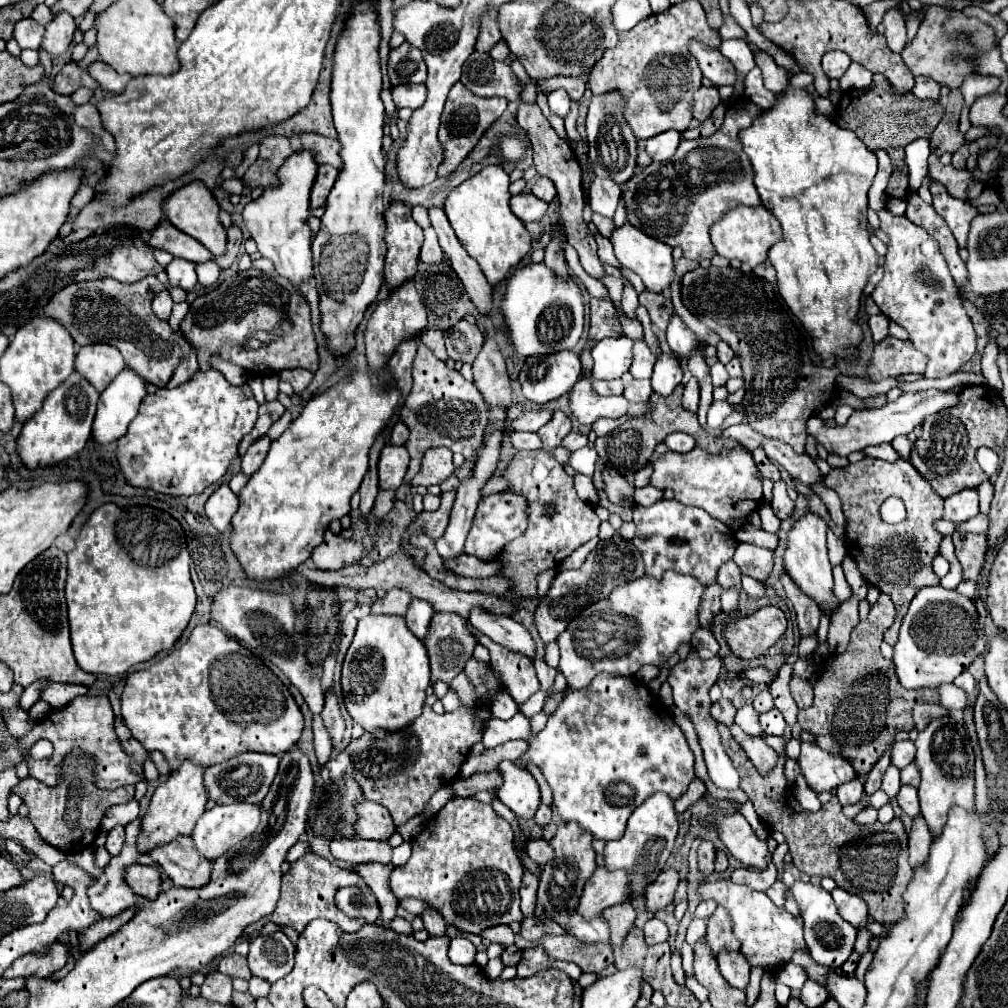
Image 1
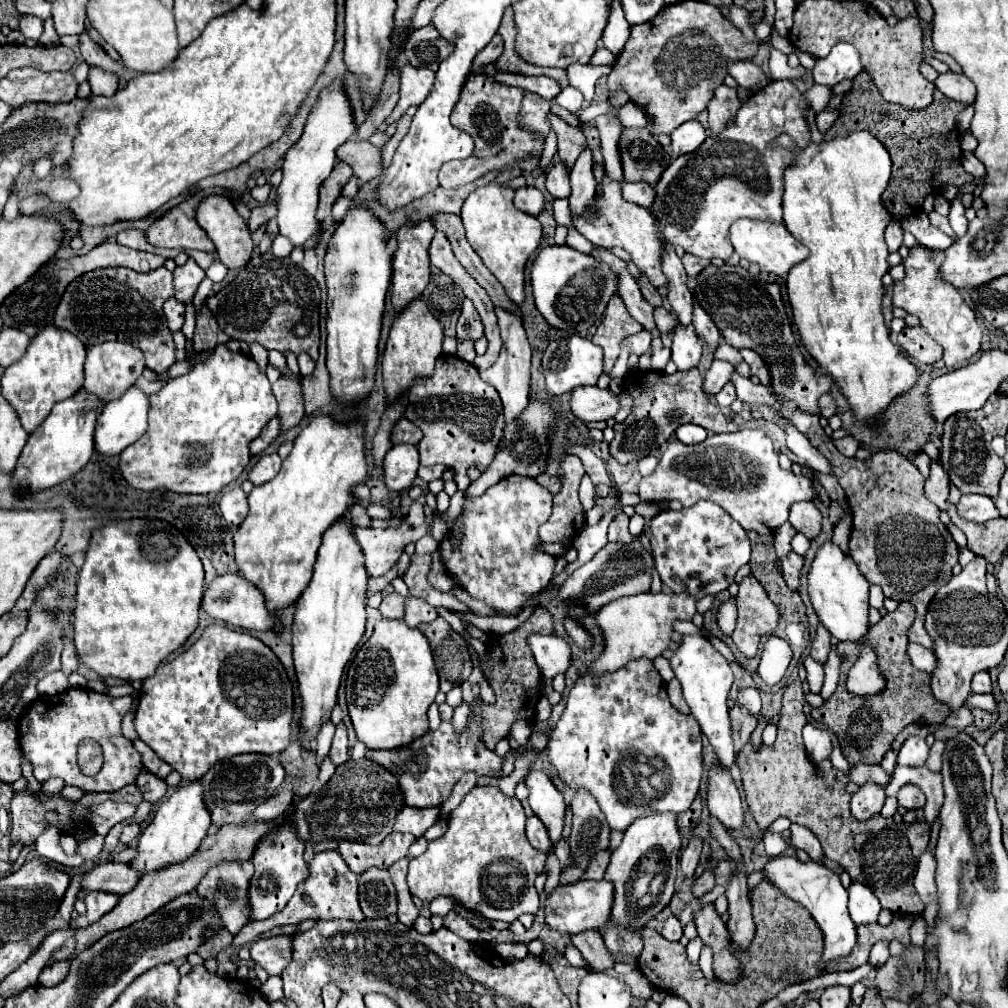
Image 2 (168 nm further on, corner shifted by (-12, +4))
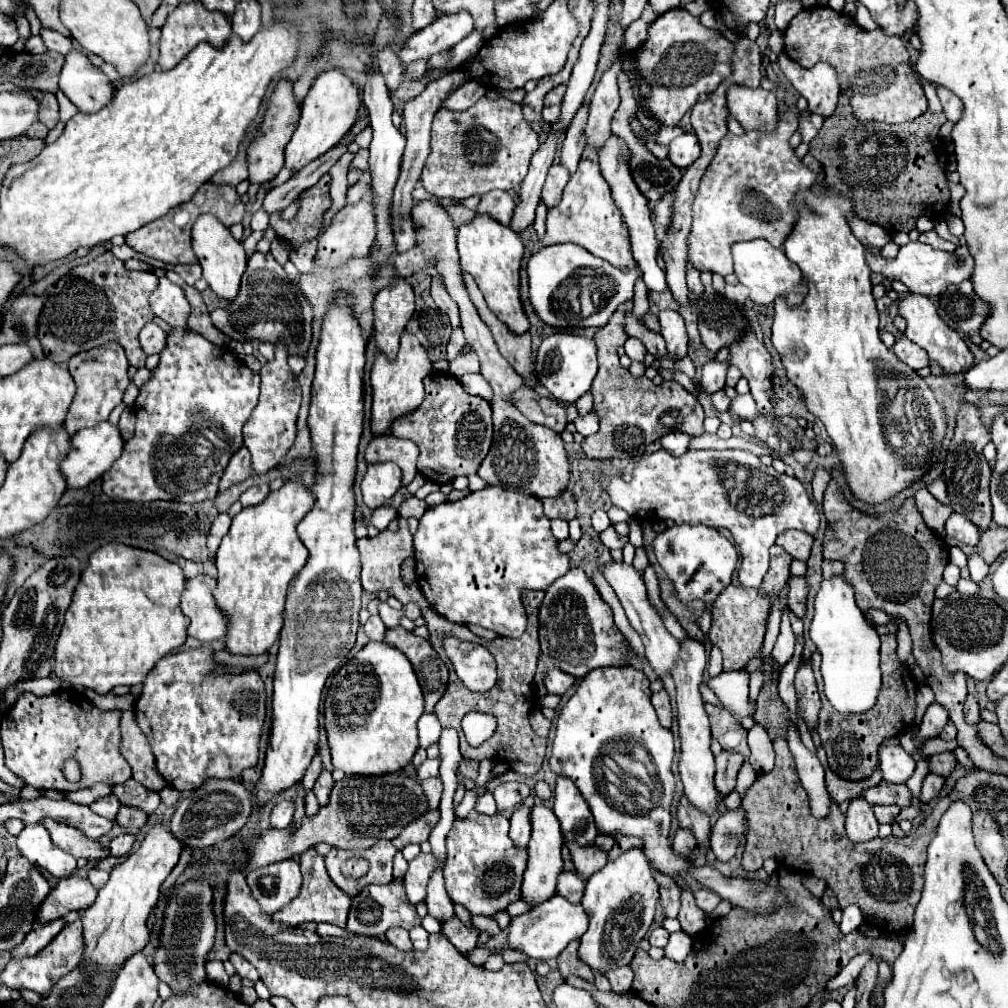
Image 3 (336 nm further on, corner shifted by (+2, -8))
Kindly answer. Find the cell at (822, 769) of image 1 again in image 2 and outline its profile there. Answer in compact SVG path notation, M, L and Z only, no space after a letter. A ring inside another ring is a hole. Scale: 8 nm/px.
M869 764L853 766L847 776L851 778L851 782L857 782L857 784L875 782L879 786L887 786L891 782L891 774L887 774L881 766L869 766Z

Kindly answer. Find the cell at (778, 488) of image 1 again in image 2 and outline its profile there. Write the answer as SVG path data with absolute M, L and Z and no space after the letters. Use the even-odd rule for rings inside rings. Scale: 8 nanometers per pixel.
M795 502L789 512L791 526L805 534L807 540L815 540L821 532L821 512L811 502Z

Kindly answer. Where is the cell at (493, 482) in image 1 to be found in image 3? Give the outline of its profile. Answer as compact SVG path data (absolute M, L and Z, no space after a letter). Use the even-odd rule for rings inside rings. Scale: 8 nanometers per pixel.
M567 490L561 492L561 496L557 496L557 498L541 498L541 502L543 502L545 516L549 520L561 518L561 520L569 522L575 516L575 502L573 502L571 492L567 492Z

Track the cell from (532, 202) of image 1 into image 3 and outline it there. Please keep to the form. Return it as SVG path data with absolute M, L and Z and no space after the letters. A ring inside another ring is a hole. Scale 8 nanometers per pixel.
M487 192L485 196L481 196L481 204L477 206L477 212L489 214L497 222L511 226L515 206L517 206L517 202L513 200L513 196L509 192Z

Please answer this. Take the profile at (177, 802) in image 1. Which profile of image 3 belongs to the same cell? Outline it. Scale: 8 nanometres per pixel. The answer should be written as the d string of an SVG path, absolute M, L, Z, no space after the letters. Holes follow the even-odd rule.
M163 822L155 824L147 836L143 838L141 846L127 856L125 862L117 864L111 870L109 882L99 890L97 900L83 912L83 928L85 928L85 952L83 960L89 964L89 972L93 972L95 990L93 996L101 1000L107 994L105 984L111 984L117 976L119 968L125 964L129 956L143 950L149 942L149 932L145 920L159 898L159 888L163 880L171 874L177 866L181 856L181 840L165 826Z

